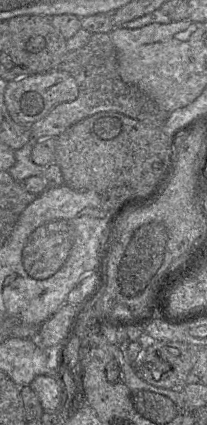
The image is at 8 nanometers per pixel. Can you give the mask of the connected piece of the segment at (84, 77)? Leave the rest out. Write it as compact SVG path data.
M93 33L85 46L68 52L58 68L68 72L76 80L78 97L74 101L58 104L45 117L33 123L30 126L33 141L58 137L70 126L99 112L121 113L156 127L162 127L169 116L170 112L162 110L137 87L121 79L117 52L110 33Z

